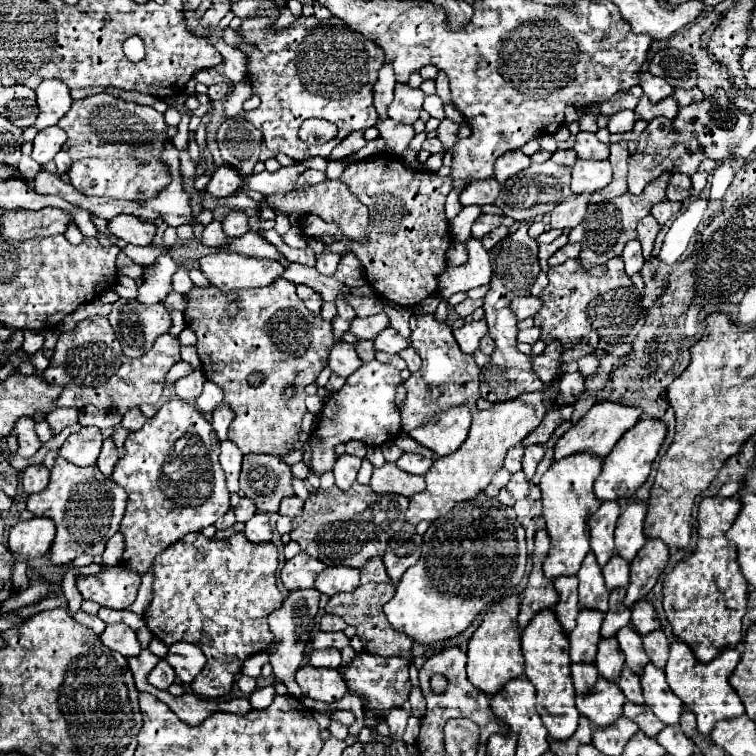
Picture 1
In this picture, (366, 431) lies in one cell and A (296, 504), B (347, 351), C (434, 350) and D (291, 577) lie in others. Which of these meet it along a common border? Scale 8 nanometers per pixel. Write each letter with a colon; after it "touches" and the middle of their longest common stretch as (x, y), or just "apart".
A: apart
B: touches (355, 370)
C: touches (400, 419)
D: apart

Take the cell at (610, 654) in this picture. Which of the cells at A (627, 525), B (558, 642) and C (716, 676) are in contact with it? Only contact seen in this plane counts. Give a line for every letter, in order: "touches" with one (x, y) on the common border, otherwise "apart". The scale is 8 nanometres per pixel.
A: apart
B: apart
C: apart

